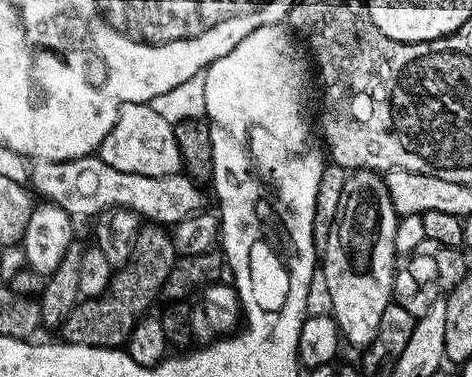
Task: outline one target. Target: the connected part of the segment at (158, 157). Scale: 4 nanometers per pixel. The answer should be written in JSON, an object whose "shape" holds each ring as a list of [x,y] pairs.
{"shape":[[[128,103],[120,108],[110,133],[106,133],[100,142],[98,158],[113,169],[122,169],[122,173],[138,173],[146,177],[175,175],[182,167],[180,146],[174,137],[173,124],[158,117],[158,113],[154,113],[154,109],[146,103]]]}

